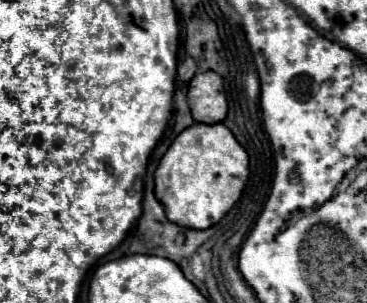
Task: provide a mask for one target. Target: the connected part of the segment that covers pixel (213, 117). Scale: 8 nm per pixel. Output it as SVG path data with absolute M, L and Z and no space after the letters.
M199 72L189 82L187 102L195 122L217 124L227 116L227 96L223 78L217 72Z

